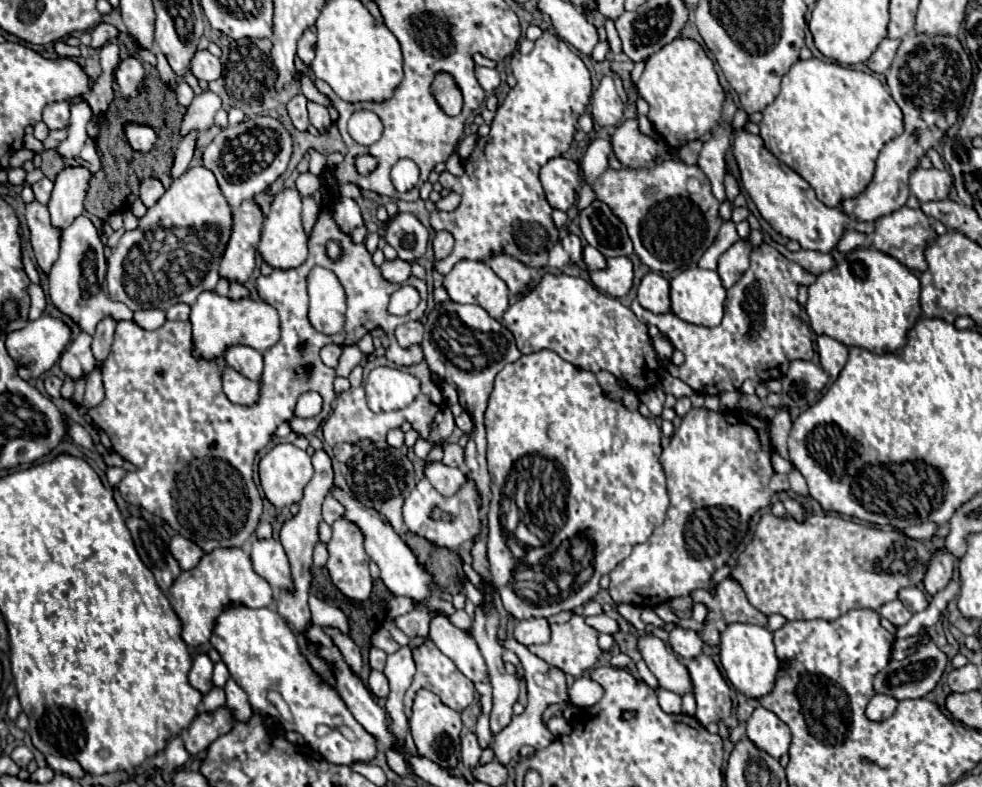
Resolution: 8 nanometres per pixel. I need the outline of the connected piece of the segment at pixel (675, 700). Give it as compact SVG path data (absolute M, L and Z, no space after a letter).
M657 690L657 698L659 698L659 706L667 712L667 714L679 714L681 712L681 696L669 690Z

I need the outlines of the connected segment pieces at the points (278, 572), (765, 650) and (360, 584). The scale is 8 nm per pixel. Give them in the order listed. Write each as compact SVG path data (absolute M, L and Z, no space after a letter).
M253 538L251 546L251 562L259 576L263 576L273 590L279 588L291 588L291 570L289 560L285 556L285 550L281 548L281 542L275 538L259 540Z
M727 624L719 638L719 658L721 666L725 668L727 680L745 696L759 698L773 688L775 674L779 670L779 660L775 656L773 634L763 626L753 624Z
M339 518L333 524L333 536L331 536L331 542L327 544L327 550L329 550L327 570L333 584L349 599L359 602L367 600L373 588L373 579L369 570L370 558L363 548L363 536L357 524L353 524L351 520Z

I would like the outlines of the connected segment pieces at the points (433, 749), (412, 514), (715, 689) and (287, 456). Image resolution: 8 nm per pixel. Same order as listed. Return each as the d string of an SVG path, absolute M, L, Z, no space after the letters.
M423 688L415 694L413 712L411 712L411 718L409 718L409 728L411 728L411 736L415 740L417 752L421 756L427 756L429 760L441 764L447 770L457 766L459 748L461 748L459 746L461 718L459 718L459 712L455 712L449 706L441 704L441 700L437 700L437 694L433 694L429 690L423 690Z
M423 478L403 504L403 520L405 520L405 528L409 532L423 536L437 546L445 546L449 550L459 550L459 546L465 540L473 540L481 534L481 516L479 516L481 506L483 506L481 494L477 492L477 484L473 484L471 478L467 478L465 484L449 498L441 496L427 482L427 478Z
M699 654L695 658L683 660L683 664L689 670L697 698L695 718L703 726L727 718L731 714L731 690L715 662L709 656Z
M277 444L259 462L259 478L267 500L277 506L289 506L301 500L303 488L313 478L311 456L293 444Z

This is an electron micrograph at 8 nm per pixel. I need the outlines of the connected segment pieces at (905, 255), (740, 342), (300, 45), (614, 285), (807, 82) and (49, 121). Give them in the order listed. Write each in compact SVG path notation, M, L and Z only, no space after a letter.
M903 206L901 210L887 214L875 222L875 232L873 232L873 246L893 258L897 258L901 264L905 264L913 272L923 272L927 268L927 262L923 258L923 250L937 238L933 228L929 226L929 218L921 210L911 210Z
M763 244L761 248L751 252L751 266L747 272L727 290L727 300L725 300L725 316L723 322L715 328L705 328L697 324L689 324L675 314L653 314L645 310L637 300L631 304L631 310L635 316L645 322L653 324L661 330L661 334L671 342L675 350L681 350L685 354L685 364L683 366L671 366L669 372L683 382L687 382L695 392L699 394L721 394L733 388L741 388L745 380L753 380L755 384L767 382L767 380L779 380L787 372L789 364L793 360L813 360L813 340L811 340L811 330L809 326L799 318L801 308L797 304L797 290L799 286L809 286L813 284L817 276L807 272L803 266L797 262L787 260L781 252L771 248L769 244Z
M305 30L303 32L303 36L301 36L301 40L297 42L297 56L309 66L311 64L311 60L313 60L313 48L315 48L315 34L313 34L313 30Z
M609 258L605 270L591 270L591 282L607 296L621 298L633 288L633 264L629 258Z
M819 58L797 60L783 76L775 102L761 114L765 146L807 180L825 206L837 206L843 198L863 192L873 178L881 148L903 132L901 108L881 80Z
M53 102L45 106L43 110L43 122L49 126L49 130L65 130L69 128L69 110L71 102Z

